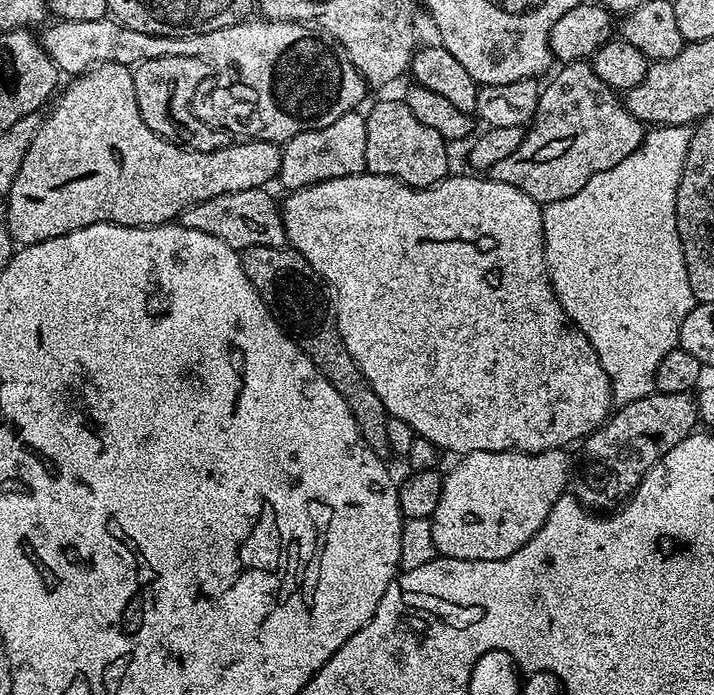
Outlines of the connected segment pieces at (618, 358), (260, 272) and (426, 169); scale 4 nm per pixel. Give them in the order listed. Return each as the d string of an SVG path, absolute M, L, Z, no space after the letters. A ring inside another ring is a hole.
M687 124L678 126L652 126L645 131L644 141L630 154L630 158L622 158L618 166L610 170L602 170L602 174L594 174L578 194L570 194L570 198L562 198L562 202L550 202L543 205L544 214L544 261L548 264L548 277L552 280L552 288L556 291L558 302L562 310L568 315L569 321L581 332L594 346L594 354L598 354L598 360L602 362L602 370L610 378L612 398L617 405L623 406L630 402L647 400L656 392L656 371L658 362L670 354L672 348L680 343L680 331L682 321L686 314L690 314L694 303L690 290L690 278L686 274L686 262L684 251L680 245L680 235L676 225L676 195L678 194L678 182L682 178L682 166L686 162L686 150L690 150L690 138L692 128Z
M291 246L246 248L243 249L242 259L246 278L250 278L254 290L258 290L262 302L266 302L280 327L308 355L310 362L318 366L326 382L330 382L330 386L342 394L346 406L350 406L350 414L354 414L354 422L358 422L364 442L378 454L387 453L386 422L389 414L382 406L382 398L374 394L362 370L358 370L354 358L350 358L350 350L346 350L346 342L342 342L342 334L338 330L329 289L313 270L312 264L306 262L306 258L302 258L302 254Z
M399 99L380 100L372 109L367 109L364 117L366 122L366 162L365 169L373 176L389 176L411 188L429 188L449 175L448 148L449 145L430 126L422 126L414 114Z

